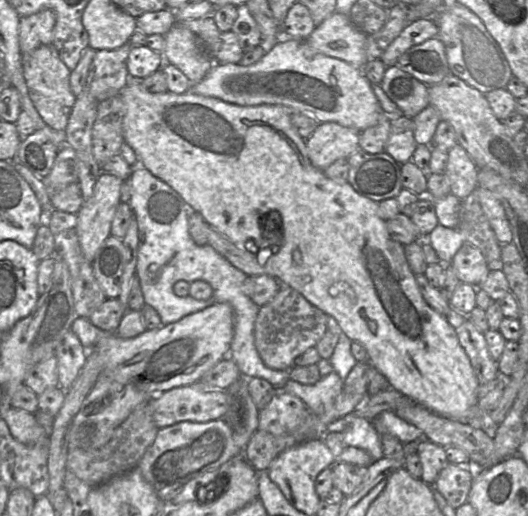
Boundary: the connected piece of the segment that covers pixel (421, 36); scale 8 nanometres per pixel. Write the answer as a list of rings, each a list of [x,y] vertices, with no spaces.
[[[432,19],[411,21],[399,36],[387,47],[380,60],[386,67],[394,66],[398,58],[409,48],[422,44],[438,35],[438,27]]]

